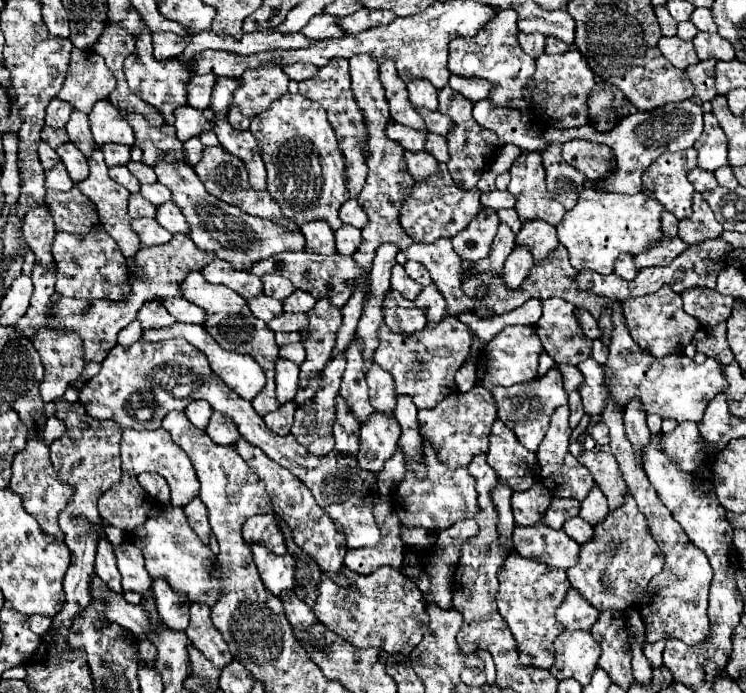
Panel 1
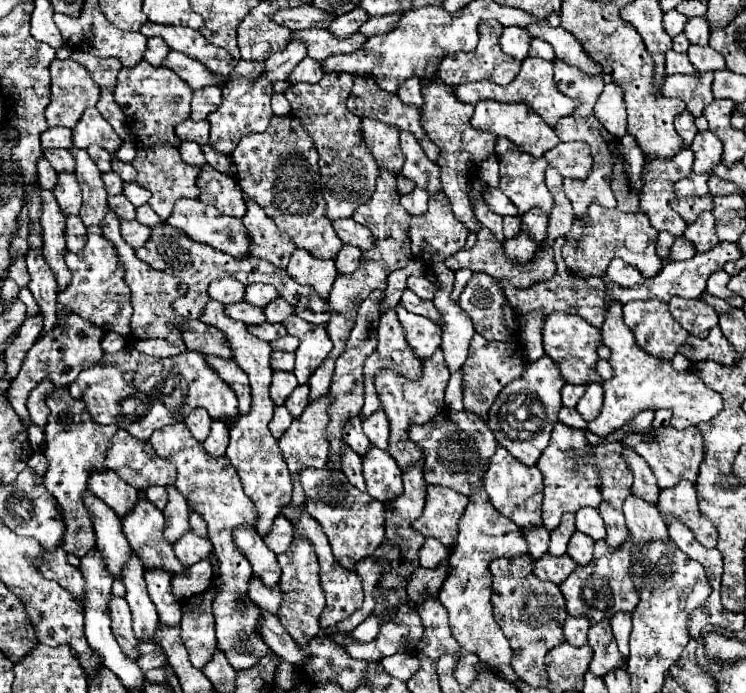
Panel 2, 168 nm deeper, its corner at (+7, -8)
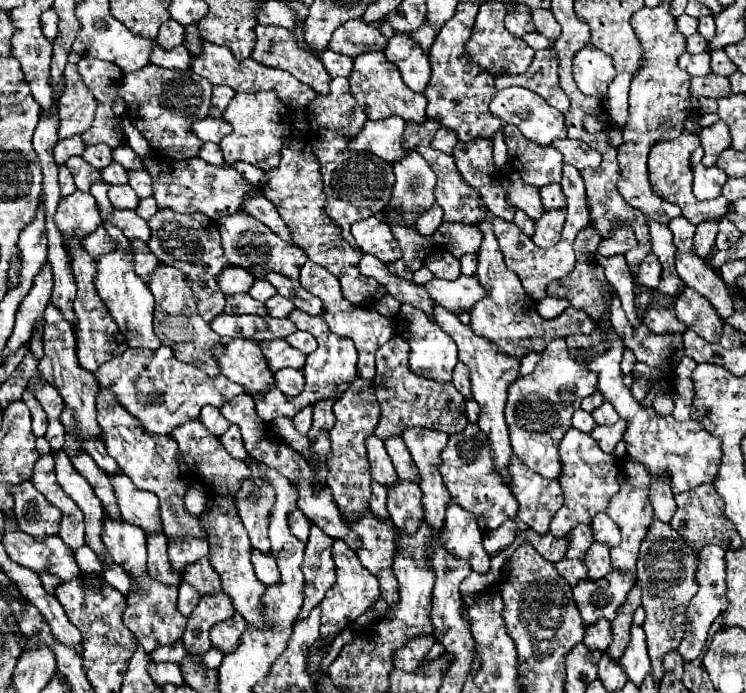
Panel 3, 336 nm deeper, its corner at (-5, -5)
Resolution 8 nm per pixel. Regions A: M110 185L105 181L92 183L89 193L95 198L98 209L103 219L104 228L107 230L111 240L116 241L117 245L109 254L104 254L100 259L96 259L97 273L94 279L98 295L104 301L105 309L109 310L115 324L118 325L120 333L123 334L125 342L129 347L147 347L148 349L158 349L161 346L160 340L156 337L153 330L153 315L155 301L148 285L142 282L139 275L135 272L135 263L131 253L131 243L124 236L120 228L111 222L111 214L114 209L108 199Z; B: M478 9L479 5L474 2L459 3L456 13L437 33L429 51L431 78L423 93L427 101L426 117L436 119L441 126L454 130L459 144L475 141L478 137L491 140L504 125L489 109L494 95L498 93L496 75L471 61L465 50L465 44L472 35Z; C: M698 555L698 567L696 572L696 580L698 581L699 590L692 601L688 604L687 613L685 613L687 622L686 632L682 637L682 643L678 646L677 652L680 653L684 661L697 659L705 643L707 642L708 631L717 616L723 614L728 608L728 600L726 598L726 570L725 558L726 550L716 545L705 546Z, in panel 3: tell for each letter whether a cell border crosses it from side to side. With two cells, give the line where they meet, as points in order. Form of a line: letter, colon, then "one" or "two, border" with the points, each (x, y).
A: one
B: one
C: one

